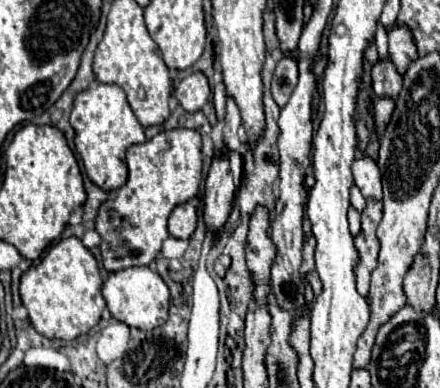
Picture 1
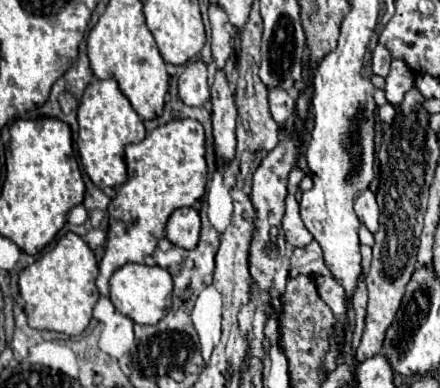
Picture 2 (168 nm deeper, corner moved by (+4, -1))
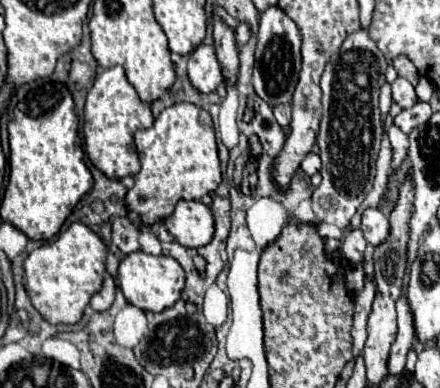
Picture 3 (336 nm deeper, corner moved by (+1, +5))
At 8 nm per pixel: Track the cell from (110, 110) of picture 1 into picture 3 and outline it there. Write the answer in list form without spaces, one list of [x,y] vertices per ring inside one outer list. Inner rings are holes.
[[[121,65],[103,69],[97,77],[93,87],[87,93],[85,103],[85,123],[83,123],[83,137],[87,147],[89,161],[109,179],[123,179],[127,175],[139,173],[139,159],[133,143],[133,135],[139,129],[147,129],[153,125],[153,115],[147,103],[143,103],[135,91],[135,87],[127,81],[125,71]]]

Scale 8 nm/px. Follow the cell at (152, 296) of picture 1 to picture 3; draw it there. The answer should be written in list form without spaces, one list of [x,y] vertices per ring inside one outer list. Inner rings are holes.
[[[135,251],[129,253],[121,263],[119,263],[119,273],[117,273],[117,285],[121,287],[125,299],[143,309],[143,311],[151,311],[151,313],[161,313],[165,309],[169,309],[171,305],[175,305],[175,301],[181,295],[181,289],[185,285],[185,271],[183,267],[167,255],[147,255],[143,251]]]

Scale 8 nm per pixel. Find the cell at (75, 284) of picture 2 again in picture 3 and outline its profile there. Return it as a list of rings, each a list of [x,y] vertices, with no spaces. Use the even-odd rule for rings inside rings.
[[[71,223],[53,243],[45,243],[29,253],[23,263],[25,289],[33,307],[49,323],[79,323],[91,297],[101,289],[105,275],[107,247],[83,223]]]

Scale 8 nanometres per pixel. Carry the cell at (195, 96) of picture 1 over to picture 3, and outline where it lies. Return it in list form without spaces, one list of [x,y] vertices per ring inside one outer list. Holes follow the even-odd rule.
[[[199,45],[191,55],[189,55],[189,65],[187,65],[189,79],[199,93],[213,93],[221,83],[221,67],[217,63],[215,51],[211,45]]]

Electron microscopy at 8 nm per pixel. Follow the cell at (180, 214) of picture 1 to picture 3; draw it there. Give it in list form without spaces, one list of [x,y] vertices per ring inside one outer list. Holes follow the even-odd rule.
[[[179,201],[175,213],[165,219],[167,231],[183,247],[203,247],[213,237],[213,215],[201,201]]]

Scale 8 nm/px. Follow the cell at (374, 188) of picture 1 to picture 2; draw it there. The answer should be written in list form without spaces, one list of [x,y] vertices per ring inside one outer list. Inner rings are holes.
[[[370,189],[364,191],[364,193],[356,199],[354,211],[356,211],[358,219],[366,225],[366,229],[368,229],[370,233],[376,233],[376,231],[378,231],[378,215],[380,215],[380,211],[378,211],[378,205],[376,205],[376,197],[374,197],[374,193],[372,193]]]

